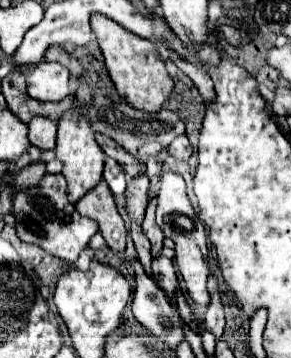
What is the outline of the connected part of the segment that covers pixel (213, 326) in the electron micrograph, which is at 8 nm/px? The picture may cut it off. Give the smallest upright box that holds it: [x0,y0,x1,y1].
[203,275,225,339]

